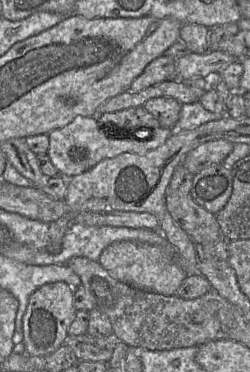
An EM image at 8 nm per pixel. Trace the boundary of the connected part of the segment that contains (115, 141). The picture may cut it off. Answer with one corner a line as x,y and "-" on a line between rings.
78,116
66,126
55,129
48,134
49,148
47,155
58,170
59,175
72,178
93,168
103,159
113,158
123,153
144,155
162,145
173,133
169,128
159,126
148,129
148,132
126,131
112,133
107,125
113,123
100,123
95,117

